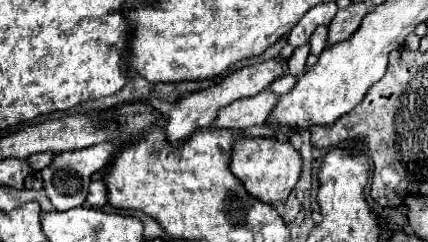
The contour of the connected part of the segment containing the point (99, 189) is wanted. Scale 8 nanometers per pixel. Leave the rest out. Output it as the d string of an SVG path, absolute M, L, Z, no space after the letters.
M92 181L90 183L90 193L88 193L88 199L86 199L86 205L88 207L104 207L108 203L108 189L104 185L104 181Z

